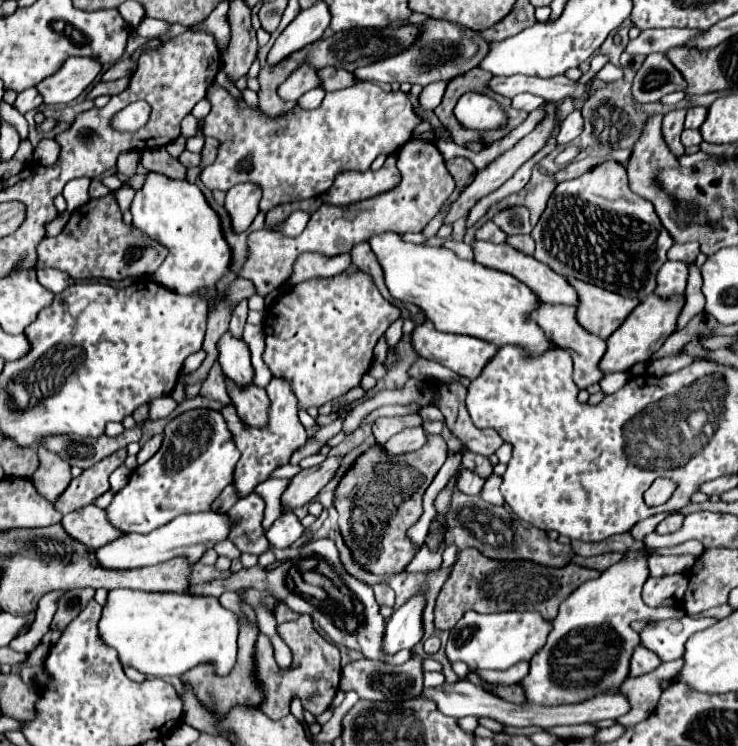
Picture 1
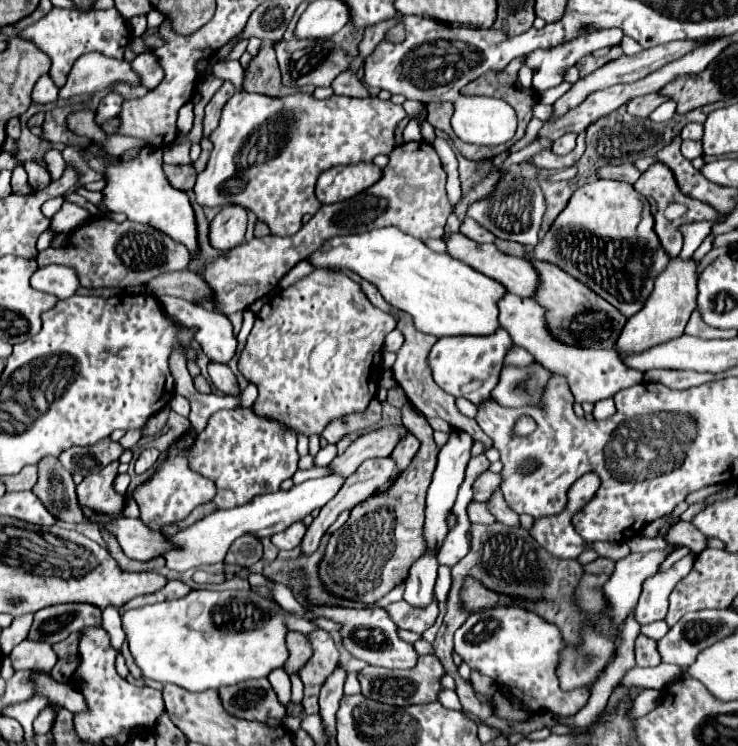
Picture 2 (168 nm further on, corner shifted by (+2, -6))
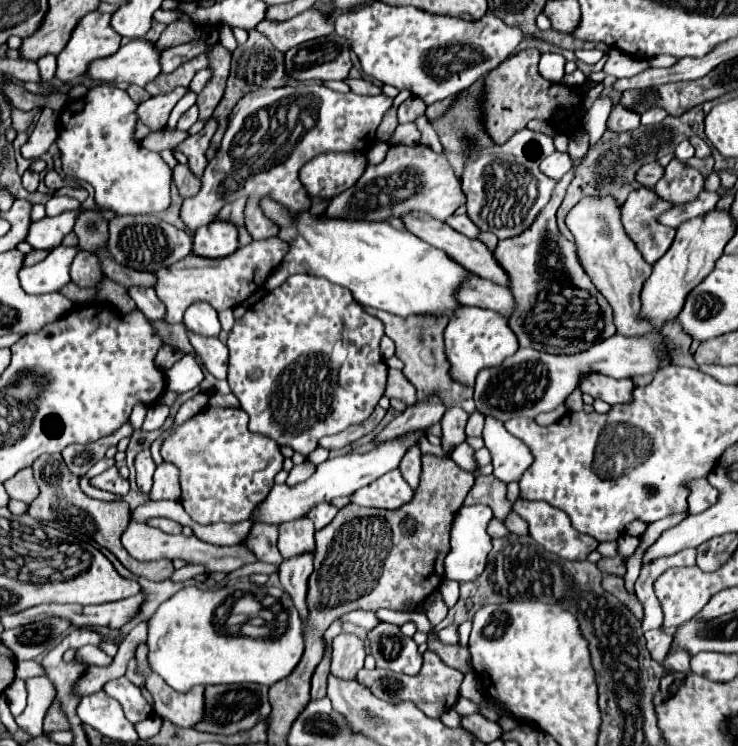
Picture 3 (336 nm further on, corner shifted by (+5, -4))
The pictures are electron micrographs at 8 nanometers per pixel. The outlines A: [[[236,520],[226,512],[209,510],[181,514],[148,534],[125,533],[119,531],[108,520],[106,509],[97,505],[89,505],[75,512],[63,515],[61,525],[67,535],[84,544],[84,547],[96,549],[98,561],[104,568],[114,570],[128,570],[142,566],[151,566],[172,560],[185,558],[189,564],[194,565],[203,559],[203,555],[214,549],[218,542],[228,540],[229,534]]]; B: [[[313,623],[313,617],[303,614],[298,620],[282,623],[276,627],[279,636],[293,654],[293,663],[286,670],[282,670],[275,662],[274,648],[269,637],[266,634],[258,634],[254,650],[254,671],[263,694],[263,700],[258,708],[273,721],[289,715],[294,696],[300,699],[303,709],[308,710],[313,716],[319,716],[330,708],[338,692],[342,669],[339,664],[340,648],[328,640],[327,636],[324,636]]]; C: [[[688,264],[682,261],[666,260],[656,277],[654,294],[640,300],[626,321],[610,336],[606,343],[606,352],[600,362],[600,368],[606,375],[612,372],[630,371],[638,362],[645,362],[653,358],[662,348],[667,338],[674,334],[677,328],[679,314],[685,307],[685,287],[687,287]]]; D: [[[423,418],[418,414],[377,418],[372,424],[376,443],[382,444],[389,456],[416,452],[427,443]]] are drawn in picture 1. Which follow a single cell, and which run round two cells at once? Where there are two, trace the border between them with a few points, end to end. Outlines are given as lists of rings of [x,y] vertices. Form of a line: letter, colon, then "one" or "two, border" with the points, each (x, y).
A: two, border (126, 534), (111, 541), (96, 549)
B: one
C: two, border (654, 294), (656, 293), (663, 297), (675, 294), (683, 295)
D: two, border (421, 427), (404, 428), (396, 432), (382, 445)

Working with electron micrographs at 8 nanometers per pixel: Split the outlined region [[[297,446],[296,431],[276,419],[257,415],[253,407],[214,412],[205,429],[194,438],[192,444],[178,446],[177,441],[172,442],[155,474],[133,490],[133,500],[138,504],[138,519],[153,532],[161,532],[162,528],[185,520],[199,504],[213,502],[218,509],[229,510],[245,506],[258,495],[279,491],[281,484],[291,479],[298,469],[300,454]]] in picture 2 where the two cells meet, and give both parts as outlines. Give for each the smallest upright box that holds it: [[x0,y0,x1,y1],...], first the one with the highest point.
[[190,407,300,510],[133,441,216,532]]

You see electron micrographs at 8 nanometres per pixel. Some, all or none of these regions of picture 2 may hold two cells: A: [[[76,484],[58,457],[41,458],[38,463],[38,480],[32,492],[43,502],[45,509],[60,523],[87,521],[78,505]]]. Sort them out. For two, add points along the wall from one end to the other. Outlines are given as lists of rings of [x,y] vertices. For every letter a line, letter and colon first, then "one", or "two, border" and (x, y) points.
A: one

